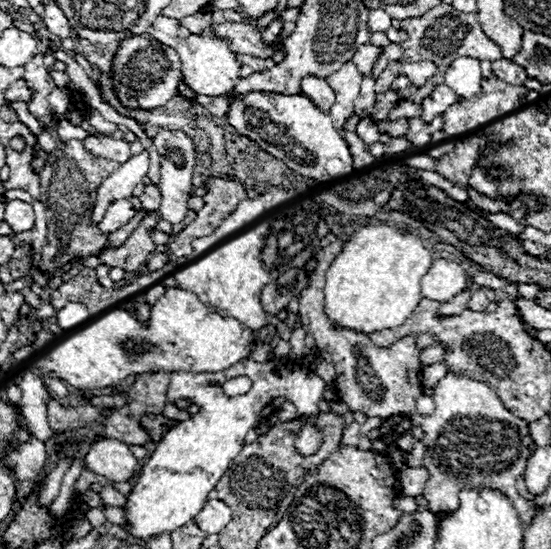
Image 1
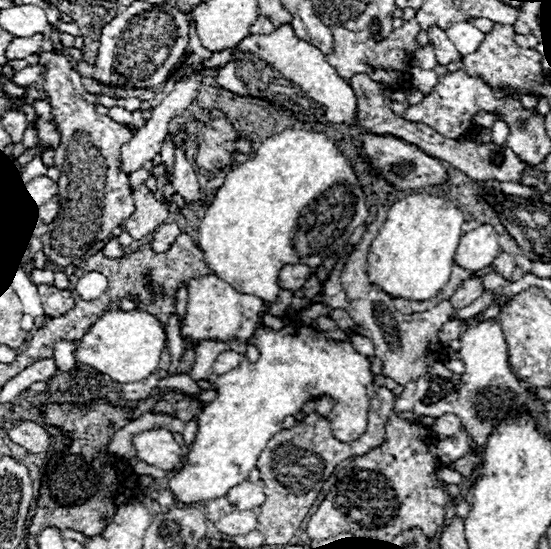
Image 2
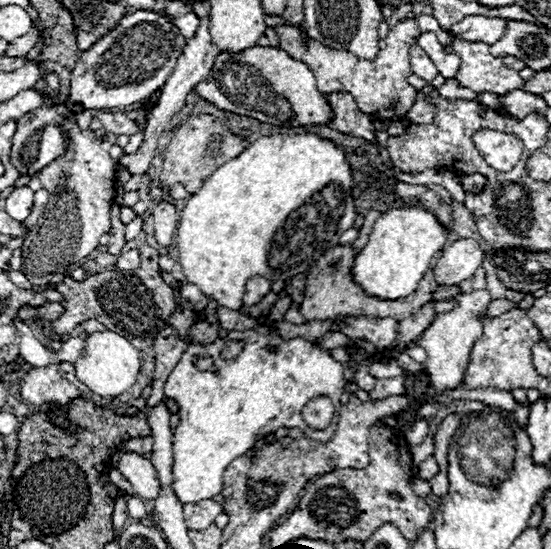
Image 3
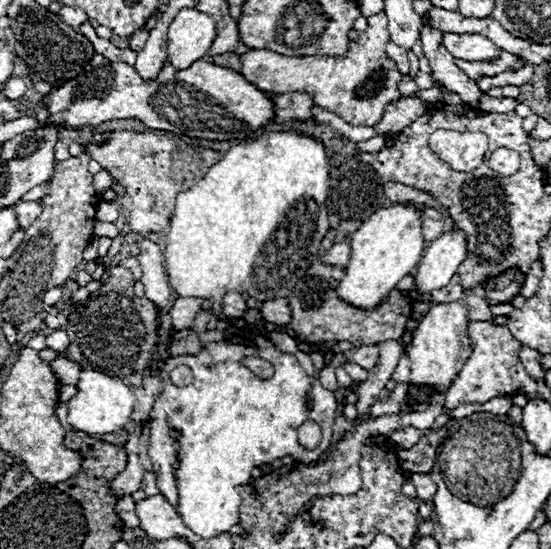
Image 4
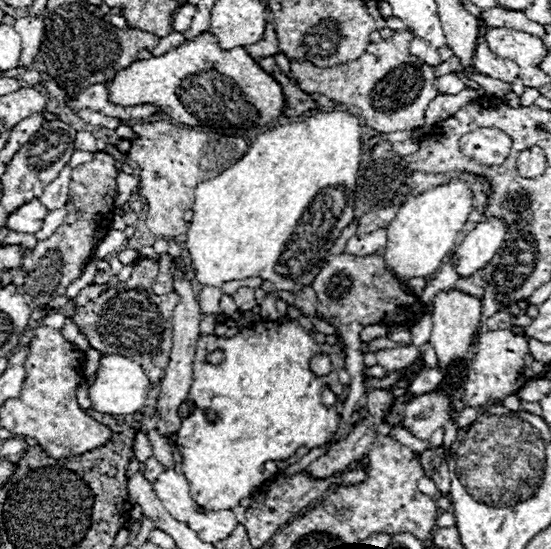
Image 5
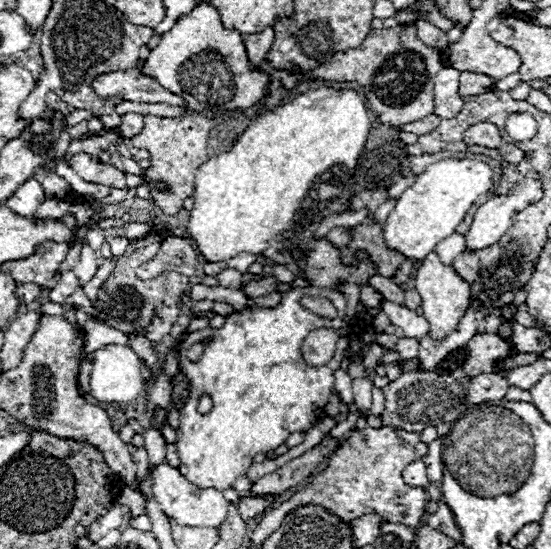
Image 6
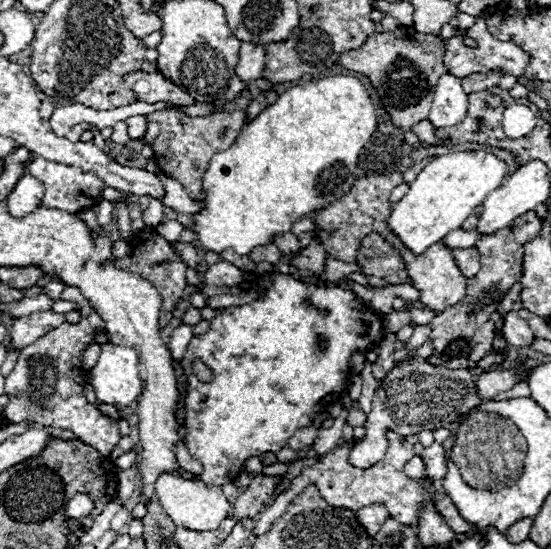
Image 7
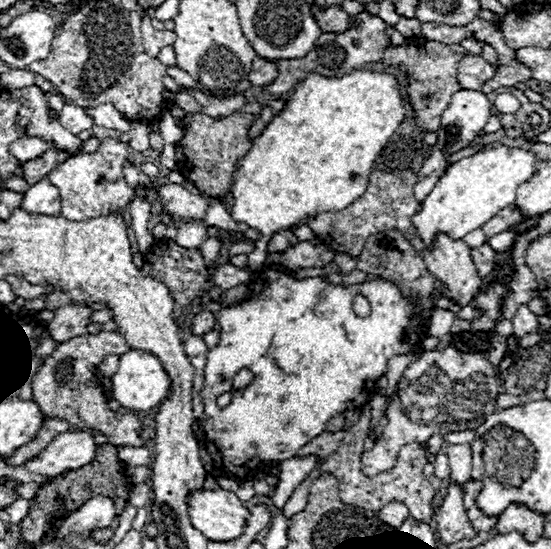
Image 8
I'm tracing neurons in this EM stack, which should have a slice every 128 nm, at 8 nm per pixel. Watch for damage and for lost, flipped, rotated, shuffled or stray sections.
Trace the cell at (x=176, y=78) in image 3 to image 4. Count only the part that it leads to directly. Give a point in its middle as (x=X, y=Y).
(x=148, y=64)

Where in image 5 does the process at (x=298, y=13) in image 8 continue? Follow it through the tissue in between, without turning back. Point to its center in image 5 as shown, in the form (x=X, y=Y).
(x=238, y=20)

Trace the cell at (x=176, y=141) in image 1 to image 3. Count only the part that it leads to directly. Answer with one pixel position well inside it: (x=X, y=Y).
(x=166, y=219)

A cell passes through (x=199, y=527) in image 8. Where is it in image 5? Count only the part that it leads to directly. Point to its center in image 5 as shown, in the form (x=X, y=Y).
(x=172, y=488)

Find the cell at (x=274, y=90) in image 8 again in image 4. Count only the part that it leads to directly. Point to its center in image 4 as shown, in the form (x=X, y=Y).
(x=299, y=12)

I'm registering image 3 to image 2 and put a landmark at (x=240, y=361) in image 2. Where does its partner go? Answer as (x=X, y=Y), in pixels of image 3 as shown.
(x=211, y=383)

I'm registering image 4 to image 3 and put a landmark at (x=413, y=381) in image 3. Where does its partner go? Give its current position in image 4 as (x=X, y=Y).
(x=405, y=405)

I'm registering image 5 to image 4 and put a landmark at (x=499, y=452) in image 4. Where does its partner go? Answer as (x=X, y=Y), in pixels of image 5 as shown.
(x=520, y=451)

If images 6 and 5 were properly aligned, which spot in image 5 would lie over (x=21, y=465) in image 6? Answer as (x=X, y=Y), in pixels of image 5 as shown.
(x=30, y=484)

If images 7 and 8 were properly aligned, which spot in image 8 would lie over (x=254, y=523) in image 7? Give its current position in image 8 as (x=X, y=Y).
(x=273, y=528)

